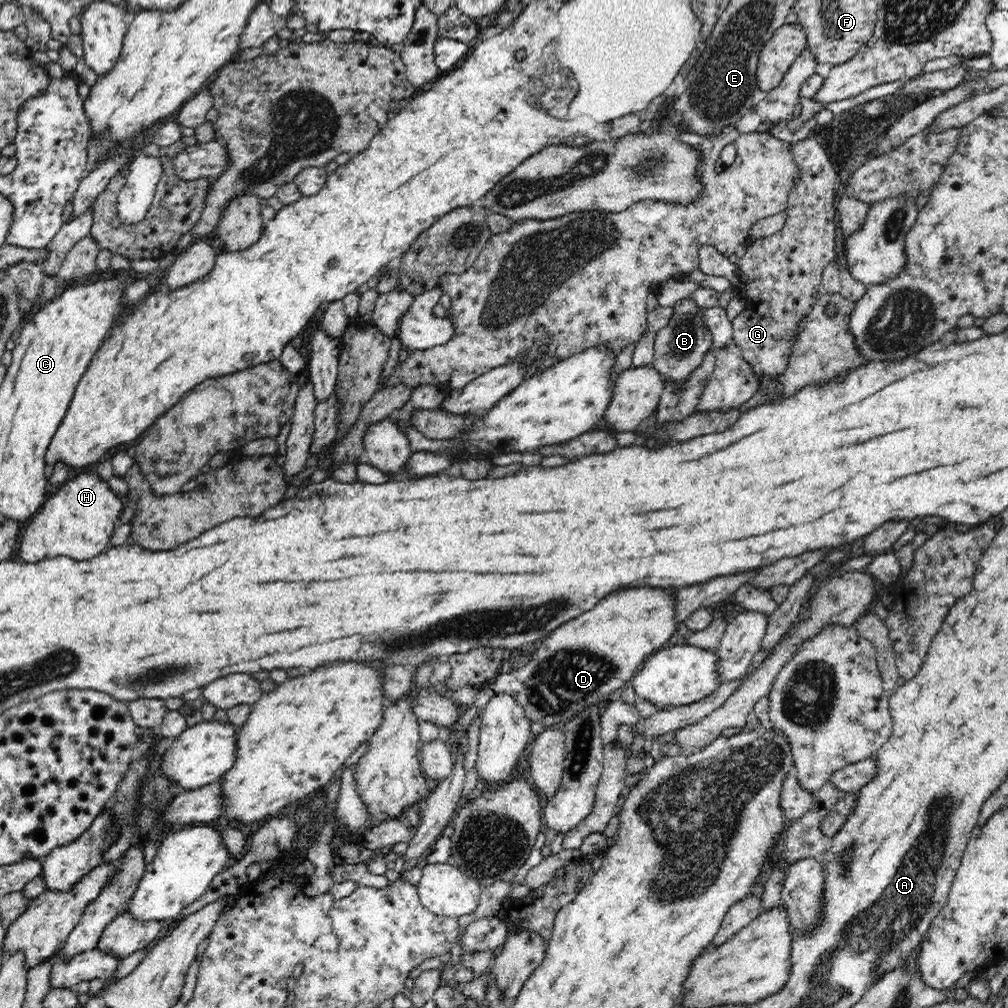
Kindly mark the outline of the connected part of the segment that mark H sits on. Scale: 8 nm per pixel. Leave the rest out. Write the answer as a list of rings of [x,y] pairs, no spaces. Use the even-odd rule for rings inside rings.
[[[91,469],[80,471],[66,483],[59,486],[58,492],[48,498],[41,509],[26,524],[26,530],[20,540],[20,561],[36,563],[55,557],[67,557],[76,561],[91,560],[103,554],[110,547],[110,538],[116,530],[116,522],[119,520],[126,504],[116,495],[107,482],[104,482]]]

